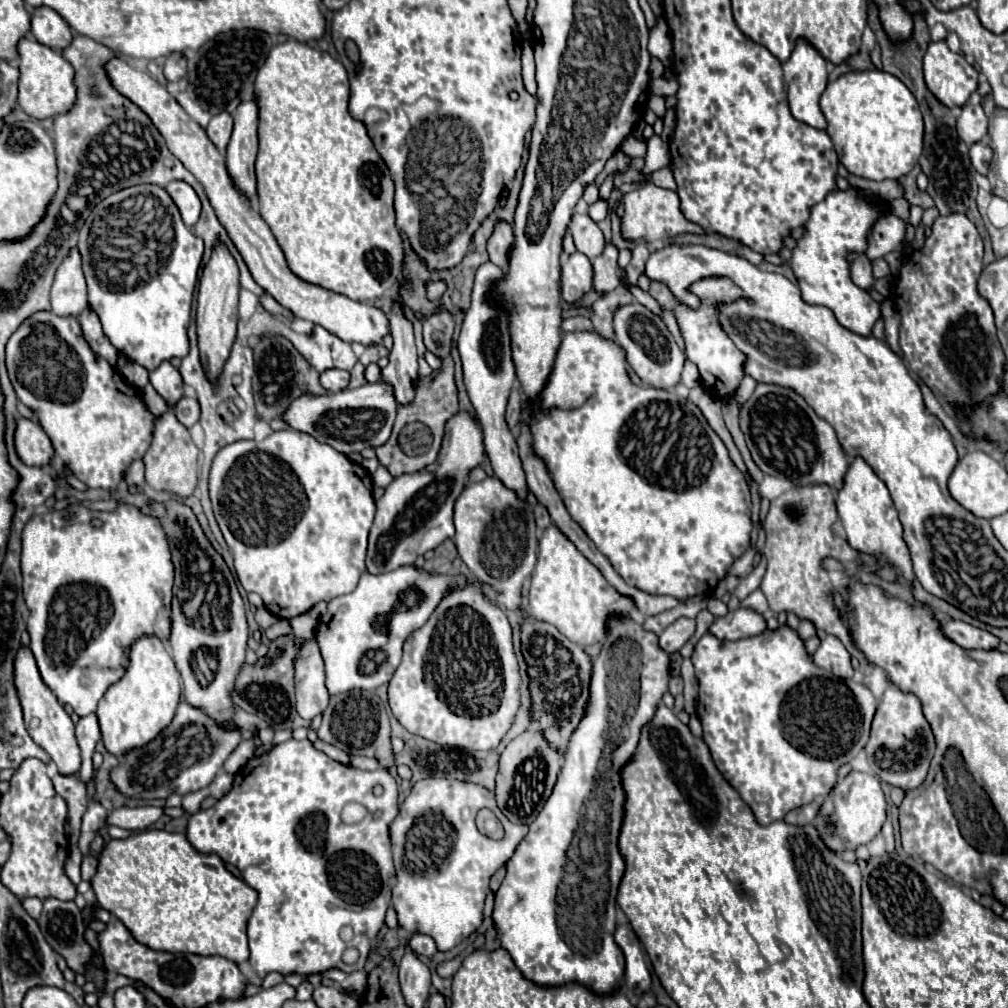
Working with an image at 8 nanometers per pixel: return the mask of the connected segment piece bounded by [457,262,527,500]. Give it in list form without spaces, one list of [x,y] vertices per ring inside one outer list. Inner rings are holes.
[[[485,262],[479,266],[475,276],[475,288],[471,296],[471,308],[463,318],[463,326],[457,338],[457,348],[463,360],[465,372],[465,386],[469,398],[473,402],[475,414],[485,430],[485,452],[491,460],[495,476],[511,488],[519,500],[527,500],[527,480],[523,472],[523,462],[519,458],[517,440],[511,436],[505,424],[505,406],[509,392],[515,384],[515,366],[511,360],[511,346],[509,346],[509,328],[507,328],[507,314],[501,308],[493,308],[487,302],[491,284],[503,276],[503,270],[493,262]]]

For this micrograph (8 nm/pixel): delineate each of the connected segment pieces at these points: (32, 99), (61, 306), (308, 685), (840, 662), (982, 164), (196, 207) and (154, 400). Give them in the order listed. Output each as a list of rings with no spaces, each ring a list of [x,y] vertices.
[[[23,38],[19,42],[19,98],[17,104],[37,120],[55,118],[59,114],[67,114],[77,100],[75,86],[75,70],[73,66],[53,48],[39,44],[33,38]]]
[[[71,248],[55,270],[55,280],[51,286],[51,306],[59,316],[77,316],[87,302],[87,288],[81,270],[81,254],[77,248]]]
[[[303,642],[295,660],[295,688],[297,688],[297,712],[305,720],[313,720],[329,704],[329,692],[325,688],[325,668],[317,642]]]
[[[827,636],[825,640],[821,640],[821,646],[813,654],[813,662],[819,668],[825,668],[839,678],[851,678],[853,676],[851,656],[843,648],[843,644],[839,640],[835,640],[835,636]]]
[[[975,142],[975,144],[971,146],[971,150],[969,150],[969,156],[971,156],[971,162],[973,162],[975,170],[981,172],[981,174],[987,174],[989,162],[991,162],[991,158],[993,158],[991,146],[989,146],[987,142]]]
[[[173,180],[173,182],[169,182],[165,186],[165,190],[169,192],[169,196],[173,198],[173,202],[181,210],[185,226],[187,228],[195,226],[197,220],[199,220],[199,214],[201,214],[201,198],[193,190],[193,186],[189,186],[183,180]]]
[[[150,383],[142,389],[142,397],[149,410],[157,417],[173,410],[167,406],[167,402],[155,391]]]

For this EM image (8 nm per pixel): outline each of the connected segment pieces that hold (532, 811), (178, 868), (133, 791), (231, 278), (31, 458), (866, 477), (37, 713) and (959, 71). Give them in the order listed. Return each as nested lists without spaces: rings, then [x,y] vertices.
[[[525,730],[505,748],[499,760],[499,772],[495,780],[495,800],[499,810],[513,824],[529,826],[549,800],[561,766],[563,766],[563,756],[559,756],[545,744],[543,734],[535,730]]]
[[[146,829],[131,834],[125,840],[109,840],[109,844],[105,844],[99,854],[99,864],[95,876],[91,878],[91,888],[101,908],[115,914],[137,942],[153,950],[191,952],[201,956],[217,954],[237,964],[245,962],[249,956],[245,926],[257,902],[257,892],[227,872],[219,856],[205,856],[195,852],[187,842],[185,833]]]
[[[183,700],[175,712],[175,720],[151,744],[119,758],[119,768],[111,772],[111,780],[123,794],[137,800],[167,798],[171,792],[185,796],[209,786],[239,742],[239,728],[225,728],[201,708],[195,708]]]
[[[217,246],[211,260],[203,268],[199,296],[197,296],[197,342],[199,342],[199,356],[205,370],[205,376],[211,382],[223,372],[223,366],[229,358],[229,352],[235,342],[237,334],[237,302],[239,302],[239,270],[233,256],[227,252],[225,246]]]
[[[17,418],[15,450],[21,462],[27,466],[47,466],[53,456],[53,446],[49,436],[37,422],[29,418]]]
[[[855,458],[851,462],[845,476],[845,484],[837,492],[837,512],[843,522],[847,542],[851,544],[851,548],[879,558],[881,562],[897,568],[903,576],[911,576],[913,572],[911,552],[903,538],[903,528],[897,518],[895,506],[891,502],[889,490],[861,458]]]
[[[25,644],[15,654],[13,678],[15,678],[15,688],[19,694],[19,702],[23,708],[25,726],[27,726],[29,736],[51,756],[51,760],[59,766],[61,774],[77,774],[79,766],[81,766],[81,754],[79,754],[79,746],[77,746],[75,732],[73,732],[75,726],[71,722],[69,714],[63,710],[57,696],[51,692],[51,688],[47,688],[47,684],[43,684],[43,678],[39,676],[33,652]]]
[[[945,40],[929,42],[923,70],[931,94],[949,108],[961,108],[977,90],[977,70],[961,54],[951,52]]]

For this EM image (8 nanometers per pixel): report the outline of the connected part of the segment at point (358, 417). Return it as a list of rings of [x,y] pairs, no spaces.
[[[377,382],[327,396],[299,396],[299,400],[295,400],[291,408],[287,408],[283,418],[293,430],[311,434],[315,440],[333,446],[341,454],[351,454],[385,444],[391,434],[395,414],[397,400],[393,386],[387,382]]]

